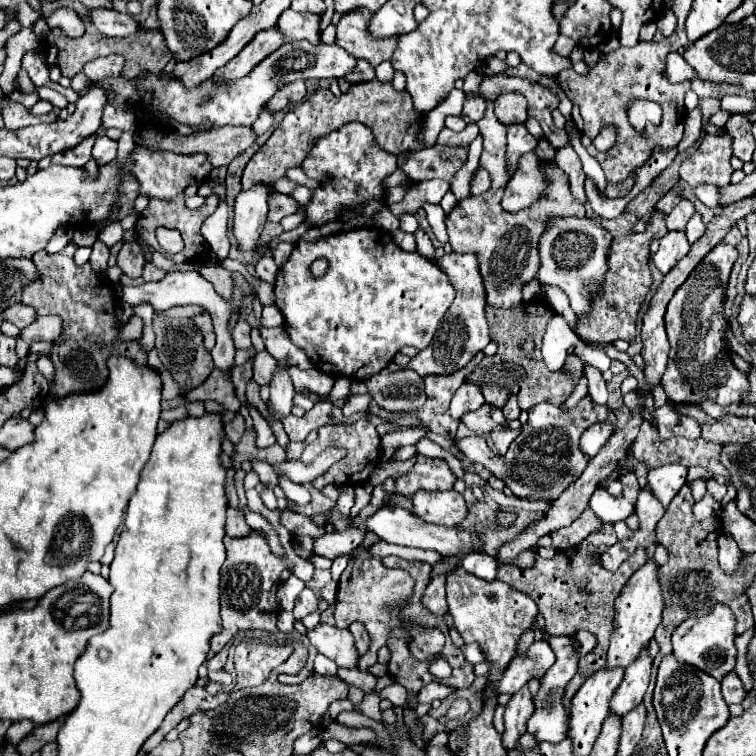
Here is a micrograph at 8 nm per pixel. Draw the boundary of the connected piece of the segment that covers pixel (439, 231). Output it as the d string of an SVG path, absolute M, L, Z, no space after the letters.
M425 203L423 208L426 212L427 220L432 228L433 233L436 238L441 243L447 243L449 241L449 237L446 230L445 225L445 213L439 204L429 204Z

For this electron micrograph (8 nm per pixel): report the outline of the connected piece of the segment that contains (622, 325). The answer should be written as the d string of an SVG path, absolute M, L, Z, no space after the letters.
M658 210L648 220L646 231L614 238L614 244L610 248L610 276L606 276L606 284L602 286L598 300L594 300L594 312L590 312L588 320L580 320L578 328L576 328L576 334L582 340L614 342L614 340L622 338L626 342L634 342L638 312L640 312L642 302L652 286L649 245L653 238L662 238L666 232L668 232L666 216L662 216L662 212Z

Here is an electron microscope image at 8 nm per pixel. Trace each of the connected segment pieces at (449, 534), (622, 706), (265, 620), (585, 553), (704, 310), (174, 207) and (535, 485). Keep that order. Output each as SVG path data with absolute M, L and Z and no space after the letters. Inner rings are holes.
M380 506L376 514L372 514L370 518L364 520L366 522L366 530L374 532L380 540L390 542L390 544L398 544L398 546L410 546L410 548L424 548L424 550L436 550L438 554L458 554L458 552L478 552L480 542L476 536L470 536L468 532L460 532L456 528L442 528L436 524L428 524L422 518L410 514L404 508L398 506Z
M648 646L642 648L638 658L626 668L622 684L616 688L612 700L610 700L610 712L616 712L624 716L634 704L640 704L644 698L644 692L650 682L650 668L652 668L652 658L648 652Z
M256 489L246 491L246 498L248 508L253 512L264 514L272 522L272 526L278 530L280 542L286 548L286 560L282 560L270 552L270 546L260 532L254 532L254 536L246 536L246 540L234 540L230 536L224 538L226 554L228 554L228 558L222 566L222 580L220 580L220 594L222 594L220 596L220 602L222 602L220 616L222 616L224 630L218 636L214 636L212 652L220 652L238 632L246 632L246 630L266 630L270 634L278 632L278 626L276 626L276 618L278 618L276 590L280 584L280 572L286 566L298 566L302 560L300 556L294 554L294 548L292 548L294 536L278 524L280 510L266 508Z
M602 522L602 526L592 532L588 538L584 538L580 544L576 544L570 550L556 552L552 558L540 558L536 554L536 562L532 568L518 568L512 564L500 564L498 568L498 580L510 584L512 588L520 590L522 594L530 596L540 614L546 620L546 628L550 634L570 634L578 630L588 630L598 638L598 644L592 652L588 652L580 664L576 676L566 686L566 708L570 706L570 700L574 692L580 688L580 684L594 674L598 668L606 666L606 652L608 652L608 640L612 634L612 620L614 620L614 602L622 592L622 586L630 580L630 576L648 560L644 548L636 548L636 552L618 568L616 572L610 572L602 566L602 554L616 542L614 524Z
M724 242L716 244L694 268L688 280L676 290L668 304L666 332L670 340L670 358L662 376L662 386L670 402L713 400L716 404L726 406L746 396L748 380L742 376L742 372L736 372L734 364L730 364L730 356L726 356L728 346L722 342L722 334L728 324L722 318L724 286L728 284L728 276L736 258L738 252L734 246Z
M182 194L182 196L176 196L174 200L154 200L154 198L152 198L150 204L146 206L146 210L144 210L144 212L140 214L140 218L138 218L136 232L138 232L138 236L140 236L148 246L152 246L154 250L160 250L158 240L156 240L156 234L154 234L156 228L158 228L158 226L164 226L164 228L176 228L176 230L180 230L180 234L182 234L182 238L184 238L184 250L182 250L180 254L168 254L168 258L170 258L172 262L186 262L186 260L192 260L192 258L200 256L200 254L208 248L204 236L200 234L200 226L202 226L202 222L216 210L216 206L218 206L218 196L216 196L216 194L208 196L208 198L206 198L206 204L204 204L202 208L198 208L198 210L186 208L184 194Z
M586 396L572 410L562 410L552 404L538 404L528 410L528 420L504 456L494 456L482 436L452 438L452 444L472 462L482 462L496 478L504 480L514 496L524 500L554 500L558 498L588 466L590 458L580 450L580 436L586 428L598 422L594 400Z

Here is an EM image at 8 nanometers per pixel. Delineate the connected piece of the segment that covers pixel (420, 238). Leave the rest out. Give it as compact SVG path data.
M418 228L414 233L414 238L417 252L425 258L433 260L436 249L426 232Z

